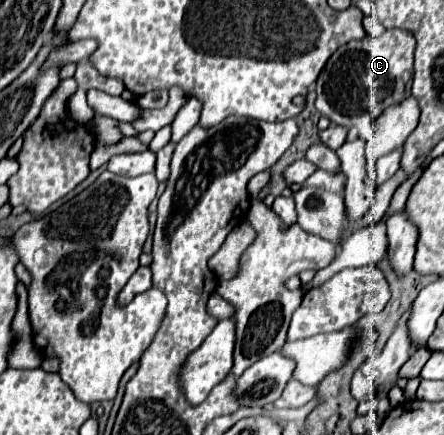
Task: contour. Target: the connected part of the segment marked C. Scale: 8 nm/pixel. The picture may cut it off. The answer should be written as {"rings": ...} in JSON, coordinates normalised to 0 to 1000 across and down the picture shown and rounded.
{"rings":[[[869,67],[865,80],[856,80],[856,85],[824,80],[811,94],[788,94],[788,99],[770,103],[739,136],[739,145],[730,149],[725,168],[712,182],[712,251],[725,264],[734,264],[748,283],[788,292],[820,260],[829,260],[838,274],[847,274],[874,246],[905,237],[919,223],[914,209],[919,209],[919,191],[928,186],[928,168],[932,168],[932,108],[937,108],[932,80],[923,80],[919,71],[905,71],[905,67]]]}

